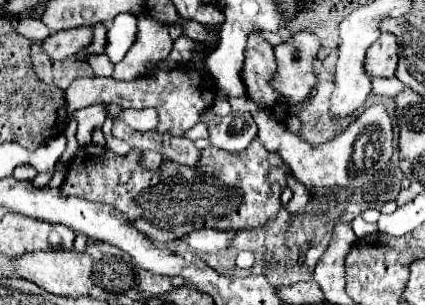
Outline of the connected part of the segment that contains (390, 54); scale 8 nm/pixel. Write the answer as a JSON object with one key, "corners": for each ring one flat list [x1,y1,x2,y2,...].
{"corners":[[383,33,365,55,365,71,371,77,393,77,397,69,397,39,391,33]]}

